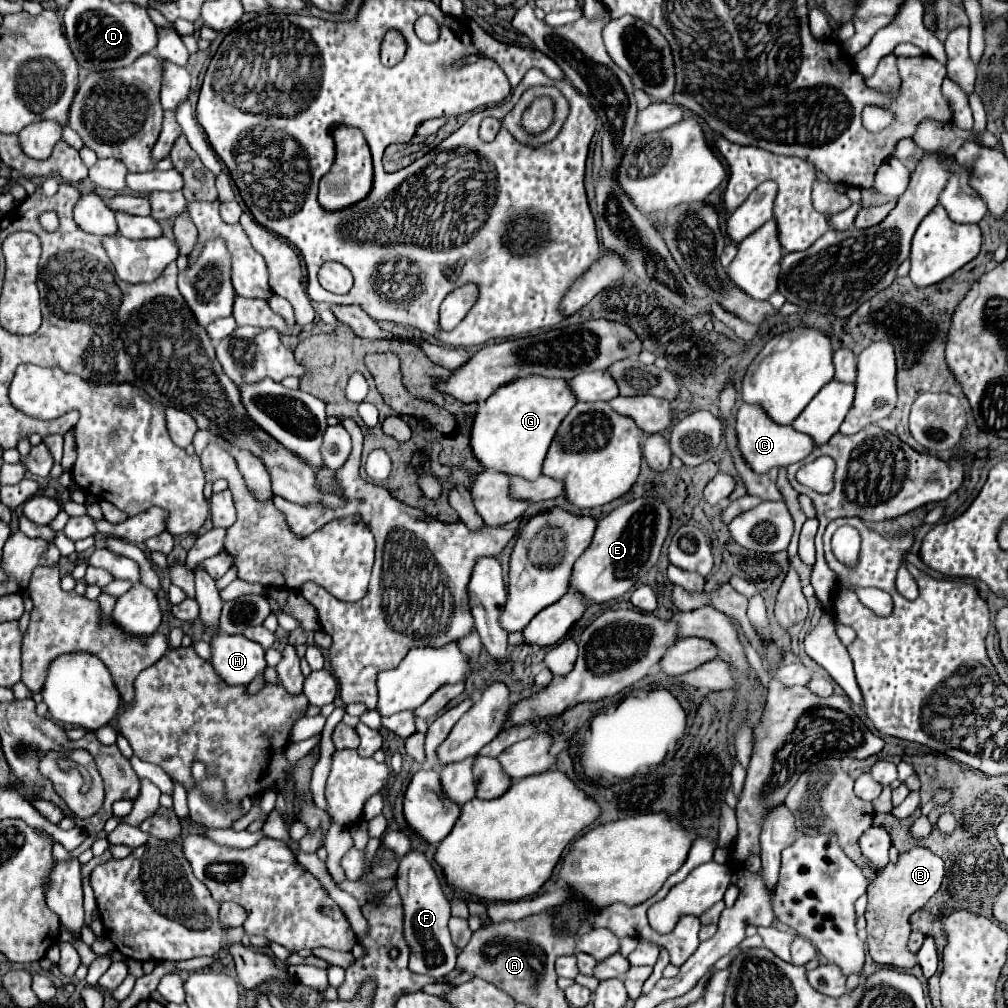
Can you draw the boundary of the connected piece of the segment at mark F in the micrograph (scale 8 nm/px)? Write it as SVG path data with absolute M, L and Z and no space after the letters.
M419 851L407 853L405 859L399 861L395 883L397 883L397 891L403 899L403 909L405 909L405 939L411 947L409 969L413 973L429 975L433 979L449 975L455 969L455 959L457 959L457 951L447 929L451 909L431 863Z

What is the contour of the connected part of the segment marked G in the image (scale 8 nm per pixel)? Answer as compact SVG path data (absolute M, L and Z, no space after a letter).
M527 377L503 385L477 407L469 437L471 451L485 469L535 481L541 475L541 461L545 461L545 453L549 449L549 441L553 441L557 425L575 403L577 401L573 401L567 381L561 379Z

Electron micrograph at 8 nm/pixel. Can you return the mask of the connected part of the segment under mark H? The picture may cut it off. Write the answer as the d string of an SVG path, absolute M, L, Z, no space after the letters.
M217 633L211 639L211 665L215 669L215 673L229 685L249 685L257 673L265 671L267 663L265 663L265 649L247 639L245 635L225 635L225 633Z

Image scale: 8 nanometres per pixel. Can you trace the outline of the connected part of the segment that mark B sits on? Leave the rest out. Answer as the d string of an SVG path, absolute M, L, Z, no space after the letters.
M915 847L899 855L899 863L897 865L889 863L881 873L865 873L865 877L871 881L867 889L869 903L865 909L867 947L875 963L889 965L901 971L907 971L917 965L915 955L907 949L907 941L911 935L909 917L939 891L943 875L945 875L943 859L925 847Z

